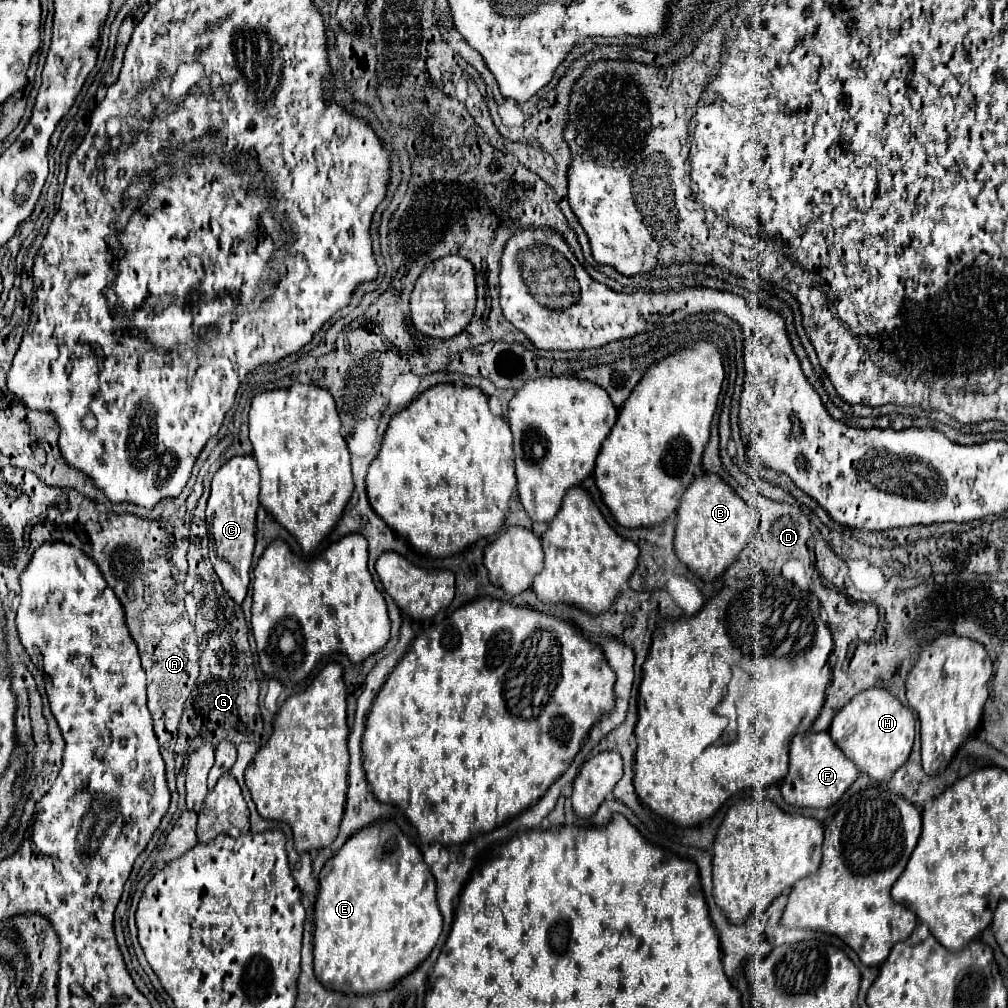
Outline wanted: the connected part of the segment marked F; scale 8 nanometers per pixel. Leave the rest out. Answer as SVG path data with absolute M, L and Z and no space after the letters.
M809 732L795 736L789 750L789 772L781 780L781 794L787 804L807 808L829 808L857 780L857 766L837 748L829 732Z

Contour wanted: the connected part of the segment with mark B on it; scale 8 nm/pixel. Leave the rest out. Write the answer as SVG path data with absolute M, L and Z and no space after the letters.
M703 474L689 484L677 508L675 552L677 558L687 564L691 572L695 572L705 582L711 582L737 560L757 528L757 510L749 508L747 502L737 496L735 490L721 478L713 474Z

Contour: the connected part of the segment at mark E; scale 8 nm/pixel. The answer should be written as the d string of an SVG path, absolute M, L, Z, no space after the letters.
M385 818L385 822L377 822L377 826L357 830L319 874L319 892L315 900L315 974L331 990L345 994L375 994L389 990L431 954L441 926L443 920L435 900L435 878L429 866L397 822Z

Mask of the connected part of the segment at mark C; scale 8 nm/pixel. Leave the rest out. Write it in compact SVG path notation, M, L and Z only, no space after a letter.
M235 456L229 462L225 462L217 474L213 476L211 484L211 496L207 504L207 536L209 536L209 560L225 588L225 592L241 604L247 596L249 588L249 572L251 572L251 558L253 558L253 546L255 546L255 530L257 530L257 520L255 512L259 508L259 468L257 462L251 456Z

